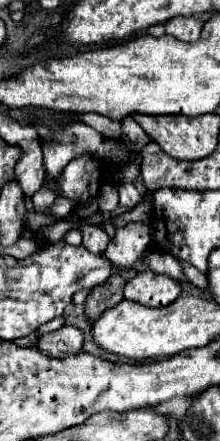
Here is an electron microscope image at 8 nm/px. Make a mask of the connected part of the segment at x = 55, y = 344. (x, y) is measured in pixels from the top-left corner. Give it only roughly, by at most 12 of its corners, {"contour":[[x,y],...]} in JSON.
{"contour":[[75,327],[39,337],[43,355],[63,359],[77,355],[83,333]]}

